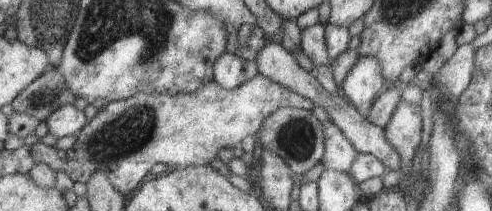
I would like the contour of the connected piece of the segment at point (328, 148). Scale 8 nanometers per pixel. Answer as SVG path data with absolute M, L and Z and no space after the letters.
M332 121L323 122L325 125L325 157L322 161L325 170L337 170L349 173L358 152L345 134Z

